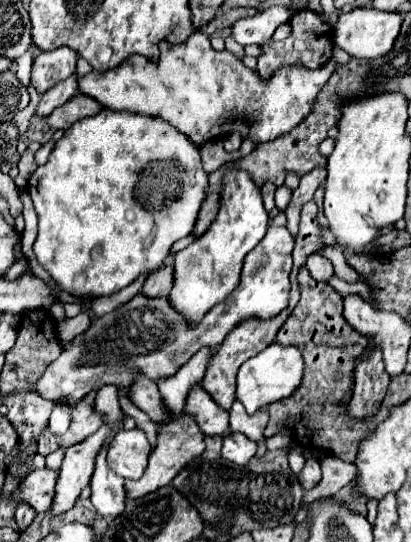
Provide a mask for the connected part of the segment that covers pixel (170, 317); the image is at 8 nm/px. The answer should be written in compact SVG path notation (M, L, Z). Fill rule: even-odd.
M271 226L265 234L265 238L261 240L261 244L257 244L247 256L245 256L245 264L243 264L243 272L241 272L241 280L239 286L219 304L215 304L197 326L189 326L189 322L173 308L173 304L169 302L169 298L149 298L145 294L135 294L129 302L125 302L123 306L115 308L113 312L99 316L91 322L91 326L83 332L83 342L81 344L73 344L69 348L63 348L61 356L57 360L53 360L47 370L41 374L41 378L33 384L33 390L45 398L51 400L55 404L59 404L63 398L69 402L81 400L83 396L87 396L89 392L97 392L99 388L113 384L115 388L123 390L125 394L129 394L135 374L143 372L149 380L159 382L161 378L169 378L173 376L183 364L187 364L187 360L199 352L201 348L209 348L211 352L217 352L217 348L223 344L225 336L241 322L249 320L249 318L257 318L257 320L271 320L275 318L279 312L283 312L287 308L289 302L289 274L291 274L291 252L293 252L295 240L289 234L289 230L285 226Z

